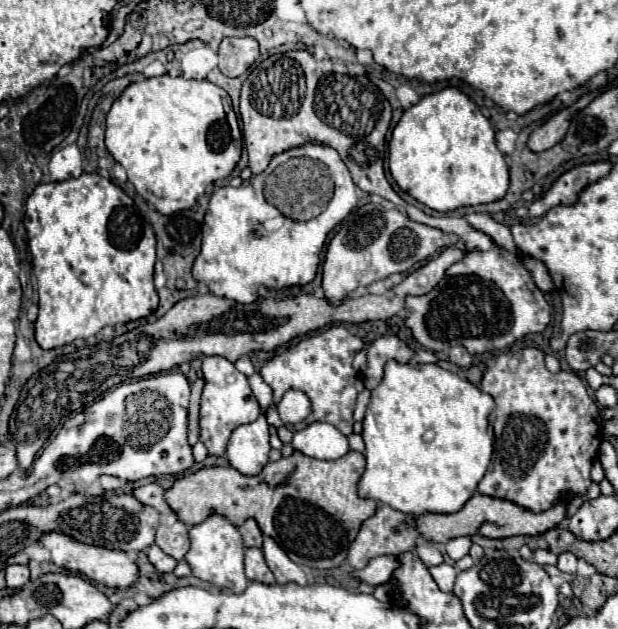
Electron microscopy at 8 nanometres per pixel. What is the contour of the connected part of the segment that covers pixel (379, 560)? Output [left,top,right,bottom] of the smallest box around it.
[353,555,399,585]

